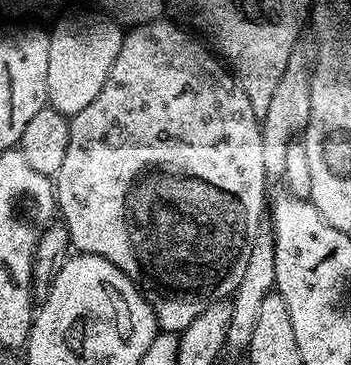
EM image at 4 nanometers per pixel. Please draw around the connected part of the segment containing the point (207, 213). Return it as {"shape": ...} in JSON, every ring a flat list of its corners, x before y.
{"shape":[[158,18,138,24,130,27,122,35,119,55,116,56,115,62,111,62,111,74,107,74,103,90,99,90,98,96,70,119,67,154,55,177,55,191,59,220,67,226,70,245,78,253,86,256,107,258,107,262,111,262,120,272,127,274,153,308,158,329,180,334,187,326,191,326,191,322,195,322,195,318,199,318,199,314,203,314,203,310,207,310,207,306,211,306,217,300,229,300,239,286,243,270,247,270,247,262,251,258,255,234,263,222,261,214,267,210,267,177,263,170,261,122,255,110,251,110,251,102,243,86,232,71,192,31,186,30,172,19,165,19]]}

